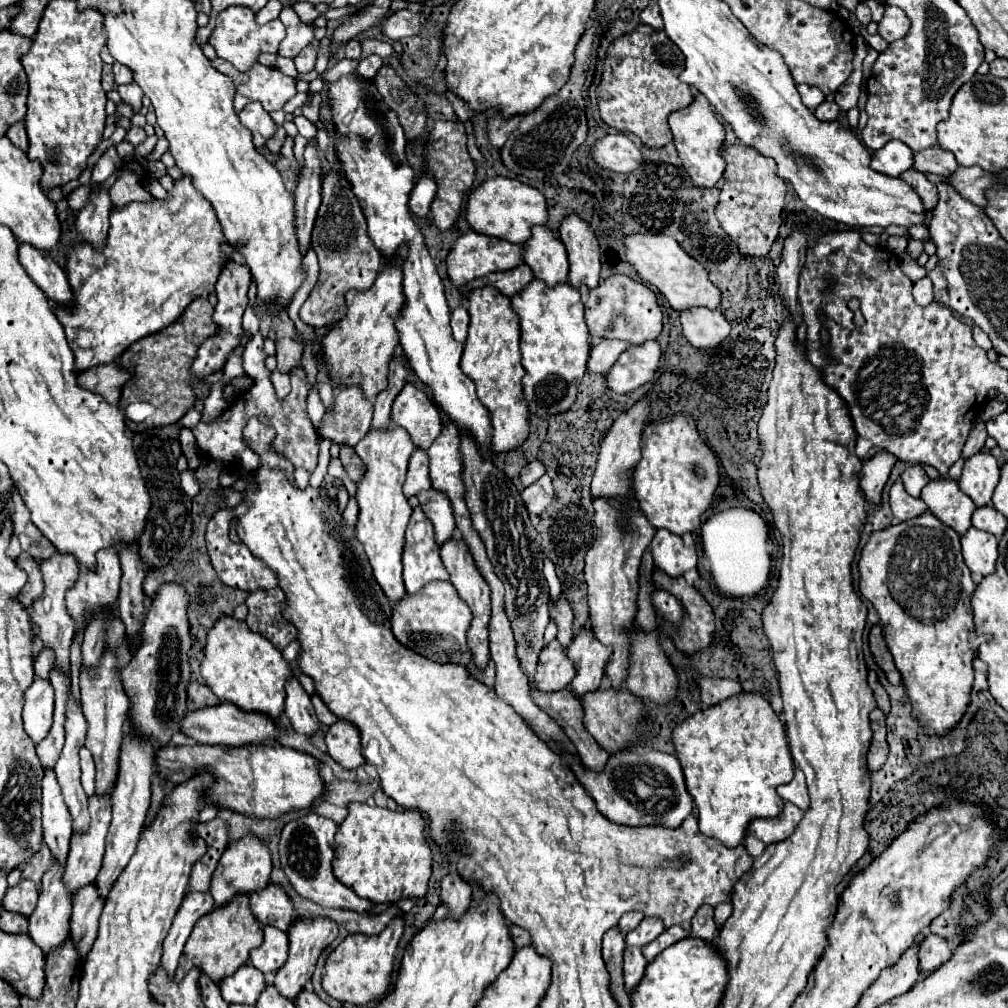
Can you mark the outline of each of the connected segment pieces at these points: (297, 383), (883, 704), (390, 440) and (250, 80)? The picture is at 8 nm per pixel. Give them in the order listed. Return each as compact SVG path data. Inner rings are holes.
M254 334L252 340L246 344L244 352L242 352L242 366L246 370L248 376L252 376L252 386L238 394L230 406L210 424L204 424L200 422L192 432L196 436L196 442L198 442L198 448L200 452L214 460L214 462L220 462L224 466L236 466L240 468L242 472L250 472L250 470L256 470L260 466L260 456L246 444L244 440L244 426L250 418L258 418L264 426L270 426L276 430L276 438L272 440L272 450L276 450L276 454L284 456L286 460L290 460L296 468L304 468L308 472L314 472L316 464L318 464L318 434L312 426L312 422L308 420L306 416L306 396L308 396L308 388L302 380L302 376L294 374L292 376L292 392L284 398L284 400L278 400L276 394L274 394L274 386L272 386L272 380L270 380L270 370L266 368L264 360L268 358L268 354L264 352L262 348L262 334Z
M870 670L870 674L868 674L868 682L870 682L870 688L872 688L872 692L874 692L874 698L876 698L878 708L880 708L884 714L888 714L888 710L890 710L890 700L888 700L886 690L884 690L882 684L878 682L878 676L876 676L874 670Z
M388 426L388 430L370 430L358 444L356 454L366 464L366 474L358 482L358 522L354 526L356 538L364 544L368 554L368 562L372 566L374 578L388 596L392 604L406 596L406 588L402 582L402 546L404 546L404 530L412 514L412 506L408 498L402 494L402 484L408 470L408 458L414 452L414 442L410 434L402 426Z
M216 58L212 60L212 66L228 74L236 82L236 96L234 96L234 110L240 112L248 102L258 100L266 112L280 110L294 94L296 94L296 82L294 78L282 74L278 68L268 68L256 62L250 70L240 74L228 60Z

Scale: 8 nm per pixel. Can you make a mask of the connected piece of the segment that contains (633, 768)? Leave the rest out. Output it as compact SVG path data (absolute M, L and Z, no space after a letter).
M628 750L612 756L604 772L592 772L584 768L576 758L568 756L568 764L586 788L586 792L594 798L598 810L616 824L626 826L666 826L676 828L684 818L692 812L692 796L688 796L688 788L684 786L682 766L676 756L664 754L658 750Z

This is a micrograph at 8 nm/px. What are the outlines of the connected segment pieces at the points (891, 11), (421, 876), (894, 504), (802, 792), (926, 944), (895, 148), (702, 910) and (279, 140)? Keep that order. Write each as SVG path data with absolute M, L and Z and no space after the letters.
M886 6L884 18L878 24L878 34L886 42L894 42L894 40L904 38L908 34L908 30L910 30L908 16L900 8L896 8L896 6Z
M368 804L348 806L346 820L336 832L336 878L358 896L378 904L396 904L404 898L422 898L432 874L432 854L424 838L424 820L418 812L392 812L388 808L370 808Z
M896 480L894 486L890 488L890 508L892 508L892 514L902 522L910 520L910 518L916 518L924 510L928 510L926 504L920 498L914 498L904 490L900 480Z
M796 768L796 774L794 774L792 782L778 786L778 794L780 794L782 800L796 804L800 810L808 810L808 806L810 806L806 782L804 782L804 774L798 768Z
M924 934L922 942L920 942L920 968L924 972L932 972L938 966L942 966L952 954L950 944L936 936L936 934Z
M892 140L872 154L870 166L886 176L900 176L902 172L912 168L912 154L914 152L900 140Z
M700 906L696 916L692 918L692 936L700 936L702 940L714 942L718 936L718 926L714 922L714 908Z
M278 126L278 132L266 142L266 148L268 148L272 154L280 154L280 148L282 148L284 140L286 140L286 132L284 132L282 126Z

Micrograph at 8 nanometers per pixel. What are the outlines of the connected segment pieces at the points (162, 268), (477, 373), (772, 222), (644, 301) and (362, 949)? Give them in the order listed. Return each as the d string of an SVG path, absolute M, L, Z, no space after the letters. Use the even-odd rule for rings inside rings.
M188 176L174 182L166 200L154 202L130 202L122 210L114 208L110 214L108 246L102 252L94 252L88 244L78 244L68 254L68 282L74 292L72 308L58 308L54 312L64 324L66 338L72 344L76 356L76 372L116 360L132 342L164 330L186 306L198 296L206 296L214 290L222 262L228 260L220 250L224 234L220 222L212 210L212 204L194 190Z
M484 286L484 288L474 288L468 296L468 314L470 314L470 328L468 328L468 338L464 342L464 354L462 354L462 370L464 374L468 374L474 382L476 382L476 392L478 392L478 400L490 410L492 414L492 428L494 428L494 436L492 436L492 452L500 454L500 452L508 452L518 448L526 436L528 436L528 408L522 396L522 376L526 374L522 362L522 354L518 348L520 342L520 318L516 312L512 312L512 302L508 296L500 294L496 288L492 286Z
M744 144L722 148L726 160L724 184L720 188L720 200L716 204L716 218L724 232L738 244L742 256L764 258L770 252L772 242L778 236L782 224L782 208L786 198L786 182L776 174L776 162L760 154L756 148Z
M616 274L590 290L590 298L586 302L586 322L590 328L592 344L600 338L620 338L636 346L646 340L658 338L658 334L662 332L662 310L658 306L656 294L644 282Z
M394 918L384 932L378 936L366 936L366 934L350 934L346 936L326 958L326 972L322 978L322 988L340 1002L350 1004L368 1004L372 1000L382 998L390 988L390 976L394 968L396 948L404 932L402 918Z

